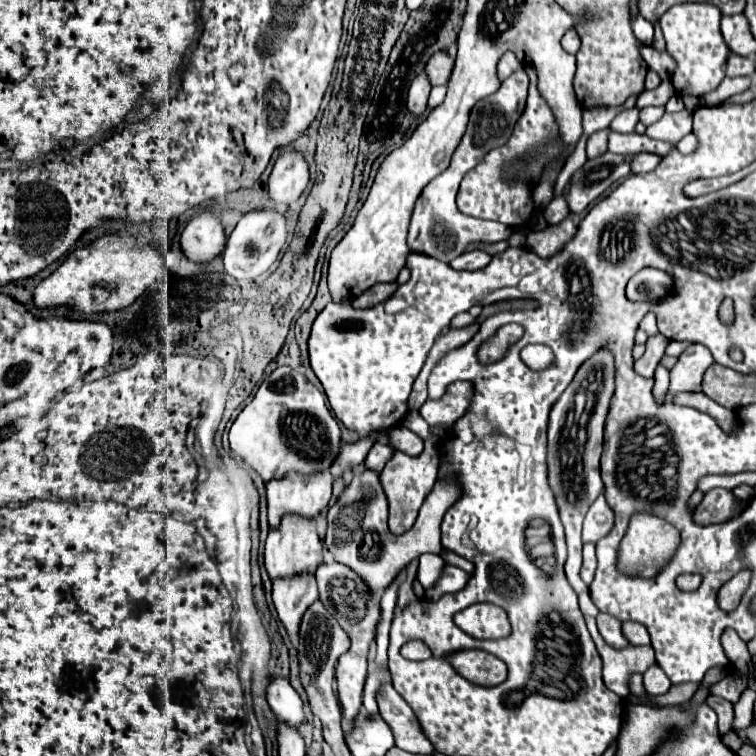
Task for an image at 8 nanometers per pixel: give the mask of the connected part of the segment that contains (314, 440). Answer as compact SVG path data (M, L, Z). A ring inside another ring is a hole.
M277 367L233 421L229 443L263 481L269 481L281 479L289 471L315 473L329 469L339 453L341 429L325 403L325 395L303 373L291 367Z

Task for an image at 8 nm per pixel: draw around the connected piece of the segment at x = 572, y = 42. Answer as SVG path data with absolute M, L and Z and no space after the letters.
M569 29L565 35L563 35L563 49L567 53L577 53L579 51L579 35L575 29Z

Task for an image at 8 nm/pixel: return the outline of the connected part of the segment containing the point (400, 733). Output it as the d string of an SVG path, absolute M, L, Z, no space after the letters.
M391 683L379 687L377 705L379 705L379 715L385 719L385 723L393 731L397 747L401 747L403 751L421 753L421 755L431 755L435 751L429 739L423 735L411 707L393 689Z

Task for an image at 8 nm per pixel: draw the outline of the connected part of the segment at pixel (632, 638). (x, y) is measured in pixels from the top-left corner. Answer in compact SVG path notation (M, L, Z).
M626 621L622 624L622 631L629 643L634 646L639 645L650 645L650 635L643 627L643 625L639 625L639 623L635 623L635 621Z

